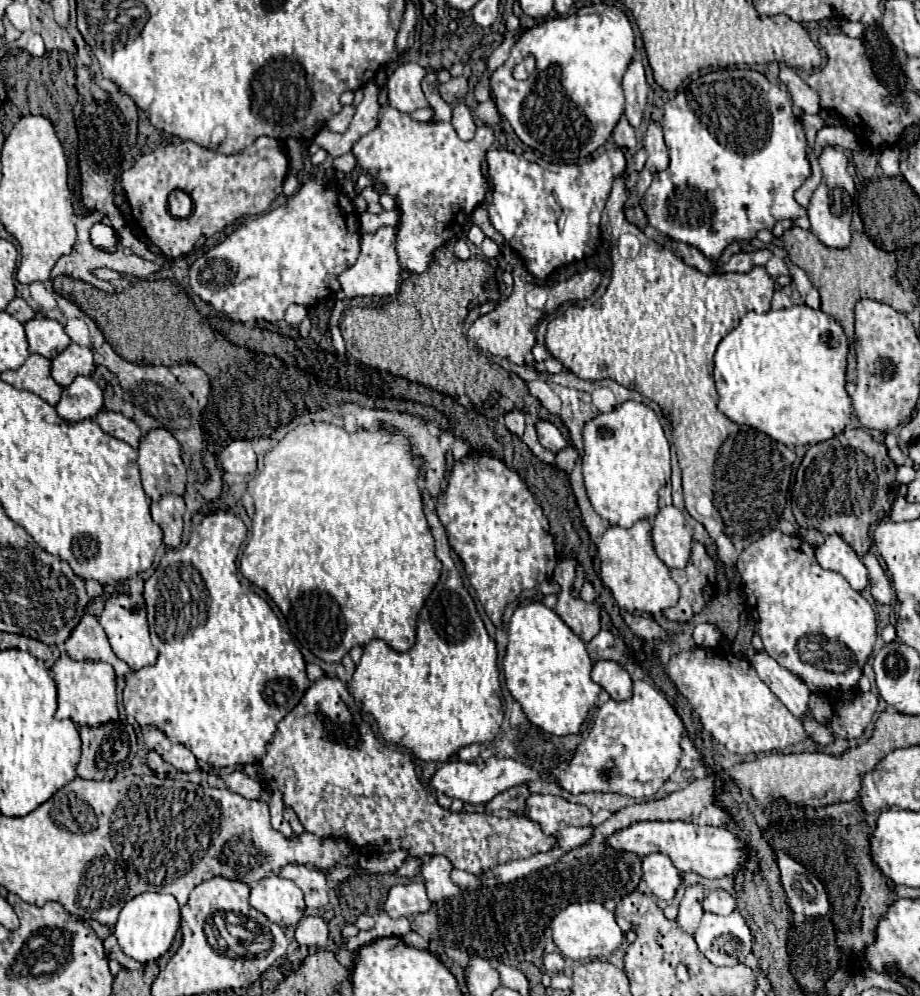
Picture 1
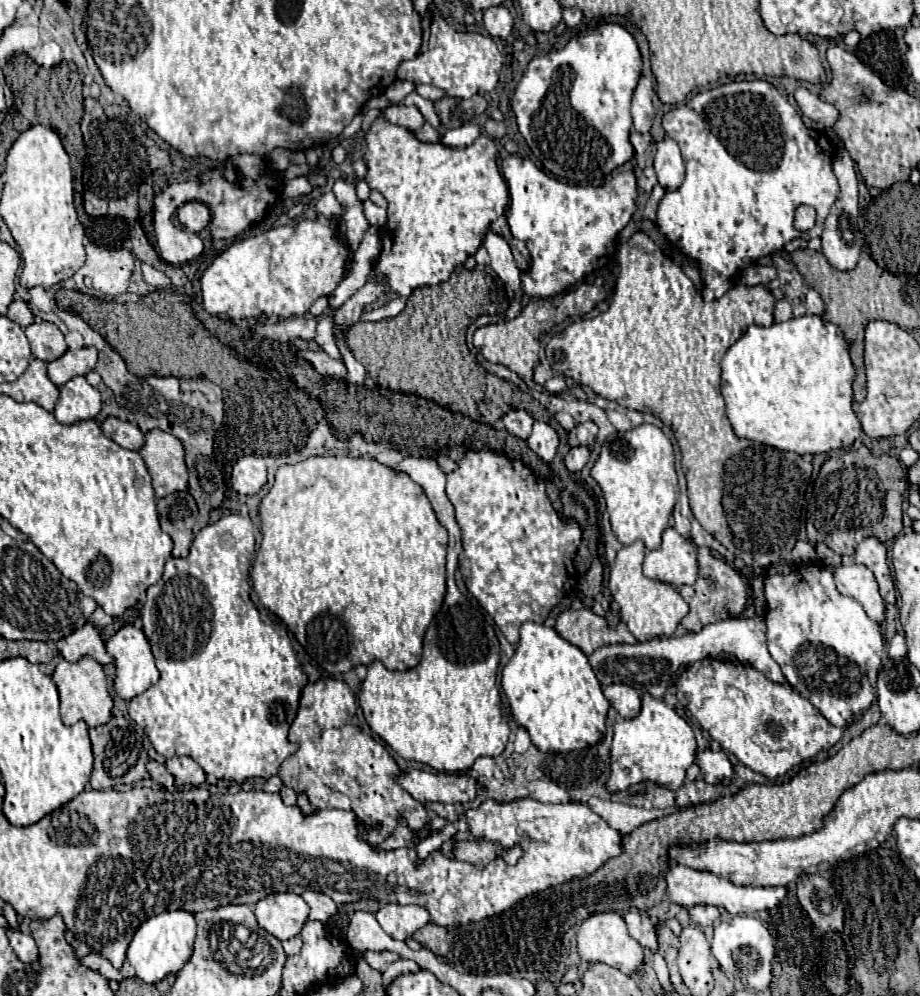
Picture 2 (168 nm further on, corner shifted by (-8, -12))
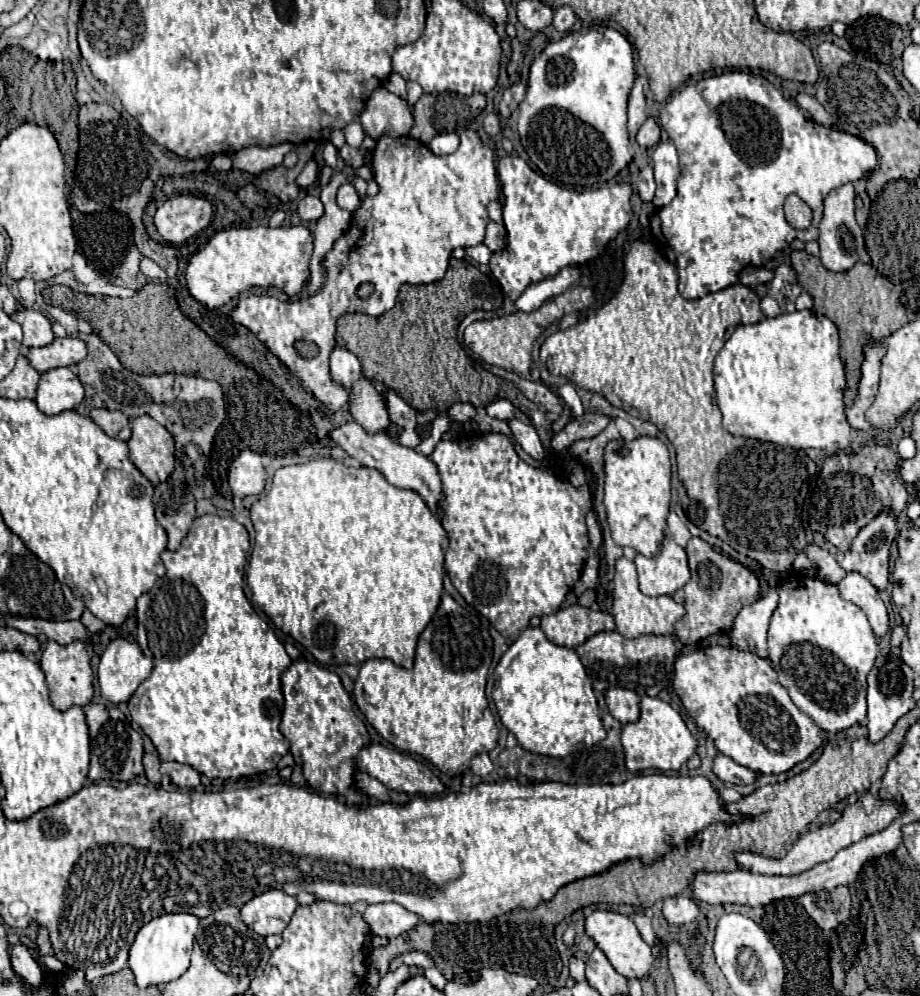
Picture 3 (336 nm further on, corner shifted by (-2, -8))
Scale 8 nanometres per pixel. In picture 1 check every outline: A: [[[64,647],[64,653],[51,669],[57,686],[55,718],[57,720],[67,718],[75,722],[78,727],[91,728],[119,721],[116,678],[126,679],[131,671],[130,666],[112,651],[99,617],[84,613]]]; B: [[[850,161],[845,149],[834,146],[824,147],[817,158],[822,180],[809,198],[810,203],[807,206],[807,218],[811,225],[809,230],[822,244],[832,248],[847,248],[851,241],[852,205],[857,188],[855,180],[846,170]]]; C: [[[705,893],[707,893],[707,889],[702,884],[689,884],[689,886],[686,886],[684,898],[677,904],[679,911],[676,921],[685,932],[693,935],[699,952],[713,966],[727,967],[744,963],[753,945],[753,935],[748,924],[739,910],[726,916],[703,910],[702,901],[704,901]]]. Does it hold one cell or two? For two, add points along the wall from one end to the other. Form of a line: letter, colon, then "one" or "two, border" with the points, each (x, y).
A: two, border (63, 653), (80, 661), (103, 661), (113, 669), (116, 677)
B: one
C: two, border (704, 910), (698, 922), (694, 934)

